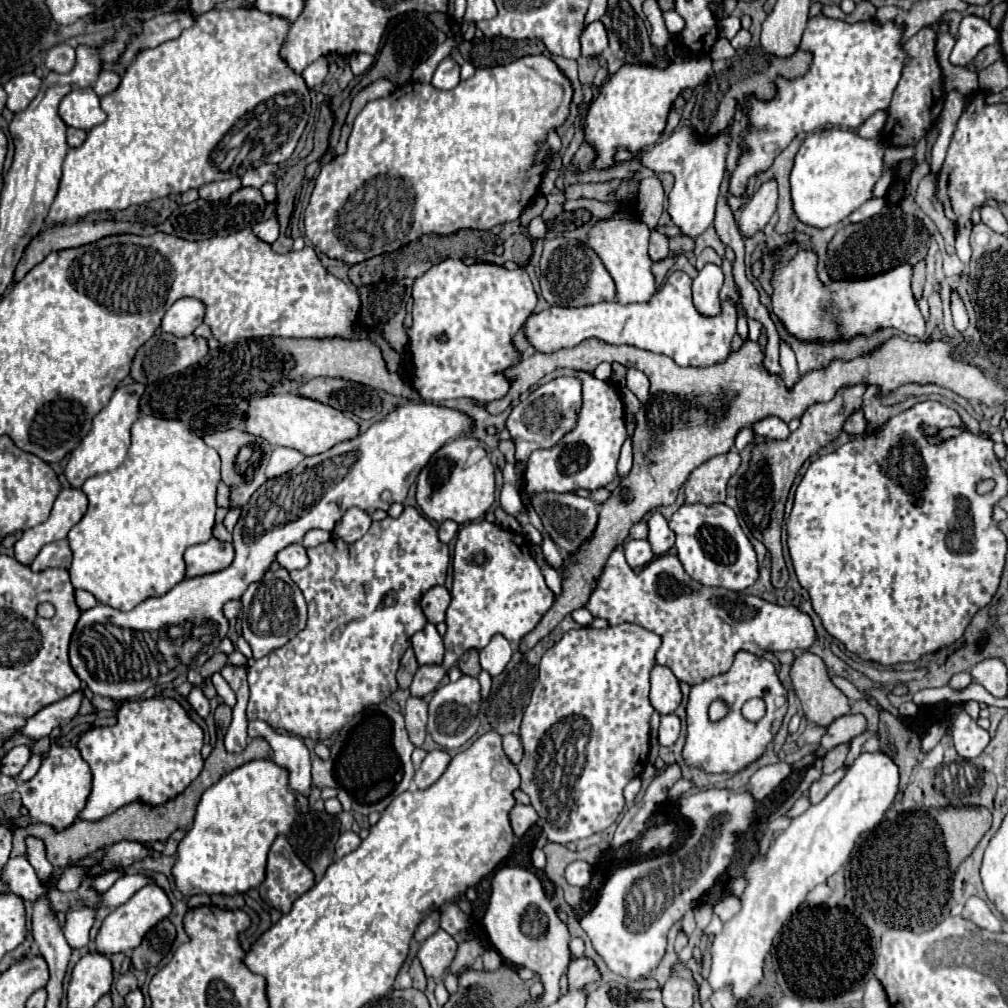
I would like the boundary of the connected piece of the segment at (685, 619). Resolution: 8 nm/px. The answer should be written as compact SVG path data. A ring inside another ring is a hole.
M623 545L618 546L610 554L610 558L598 578L598 586L590 594L584 608L594 618L604 618L610 624L630 622L630 624L638 624L638 626L658 634L662 638L662 644L658 648L656 662L662 666L668 666L678 680L682 680L690 686L700 684L716 674L726 672L732 666L736 652L740 652L740 650L752 652L756 656L762 656L768 650L770 652L782 652L782 650L796 652L796 650L808 650L816 640L816 630L814 630L812 618L806 612L798 610L796 606L778 606L778 604L770 604L762 598L750 596L746 592L730 592L726 588L702 586L684 572L680 560L672 554L662 554L654 562L644 566L640 572L636 572L624 560Z

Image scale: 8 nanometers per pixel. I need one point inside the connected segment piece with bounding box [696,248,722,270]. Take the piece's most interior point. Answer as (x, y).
(708, 255)

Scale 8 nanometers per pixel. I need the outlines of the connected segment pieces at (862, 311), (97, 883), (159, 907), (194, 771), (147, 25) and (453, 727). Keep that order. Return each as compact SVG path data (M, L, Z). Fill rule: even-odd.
M798 250L784 264L776 264L772 306L788 332L800 340L824 342L832 338L852 338L856 334L870 336L882 326L898 328L908 336L922 338L926 324L916 306L916 298L912 296L910 278L912 266L904 264L870 280L830 280L830 284L824 284L816 272L816 254Z
M108 872L108 874L102 874L98 876L96 880L92 880L92 890L94 892L106 892L120 876L124 876L122 872Z
M148 884L144 888L140 888L126 904L118 906L114 912L110 912L100 930L98 930L98 936L94 938L94 950L102 956L112 956L112 954L118 954L118 952L128 952L128 950L134 950L136 946L140 946L140 940L142 936L152 928L156 926L162 918L166 918L172 910L172 904L168 900L168 896L162 892L162 888L158 888L156 884Z
M148 698L138 702L126 702L118 710L116 726L92 728L78 742L78 750L92 770L92 790L78 818L86 822L98 822L100 818L116 812L120 806L126 806L128 802L134 802L134 800L162 804L168 798L174 798L204 768L204 760L200 756L202 738L204 738L202 728L194 720L190 720L184 708L172 698Z
M170 12L170 14L160 14L152 20L144 22L144 32L128 46L128 50L122 54L122 60L116 64L104 64L104 70L114 70L118 74L122 74L132 60L136 58L136 54L144 48L152 48L158 46L166 40L174 40L180 36L182 30L194 26L196 18L190 12Z
M462 676L456 682L448 682L436 688L428 706L428 724L426 724L428 734L444 750L456 750L464 746L478 730L478 706L480 706L480 684L472 676Z

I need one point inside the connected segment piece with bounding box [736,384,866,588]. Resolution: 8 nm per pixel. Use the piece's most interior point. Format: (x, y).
(762, 491)

